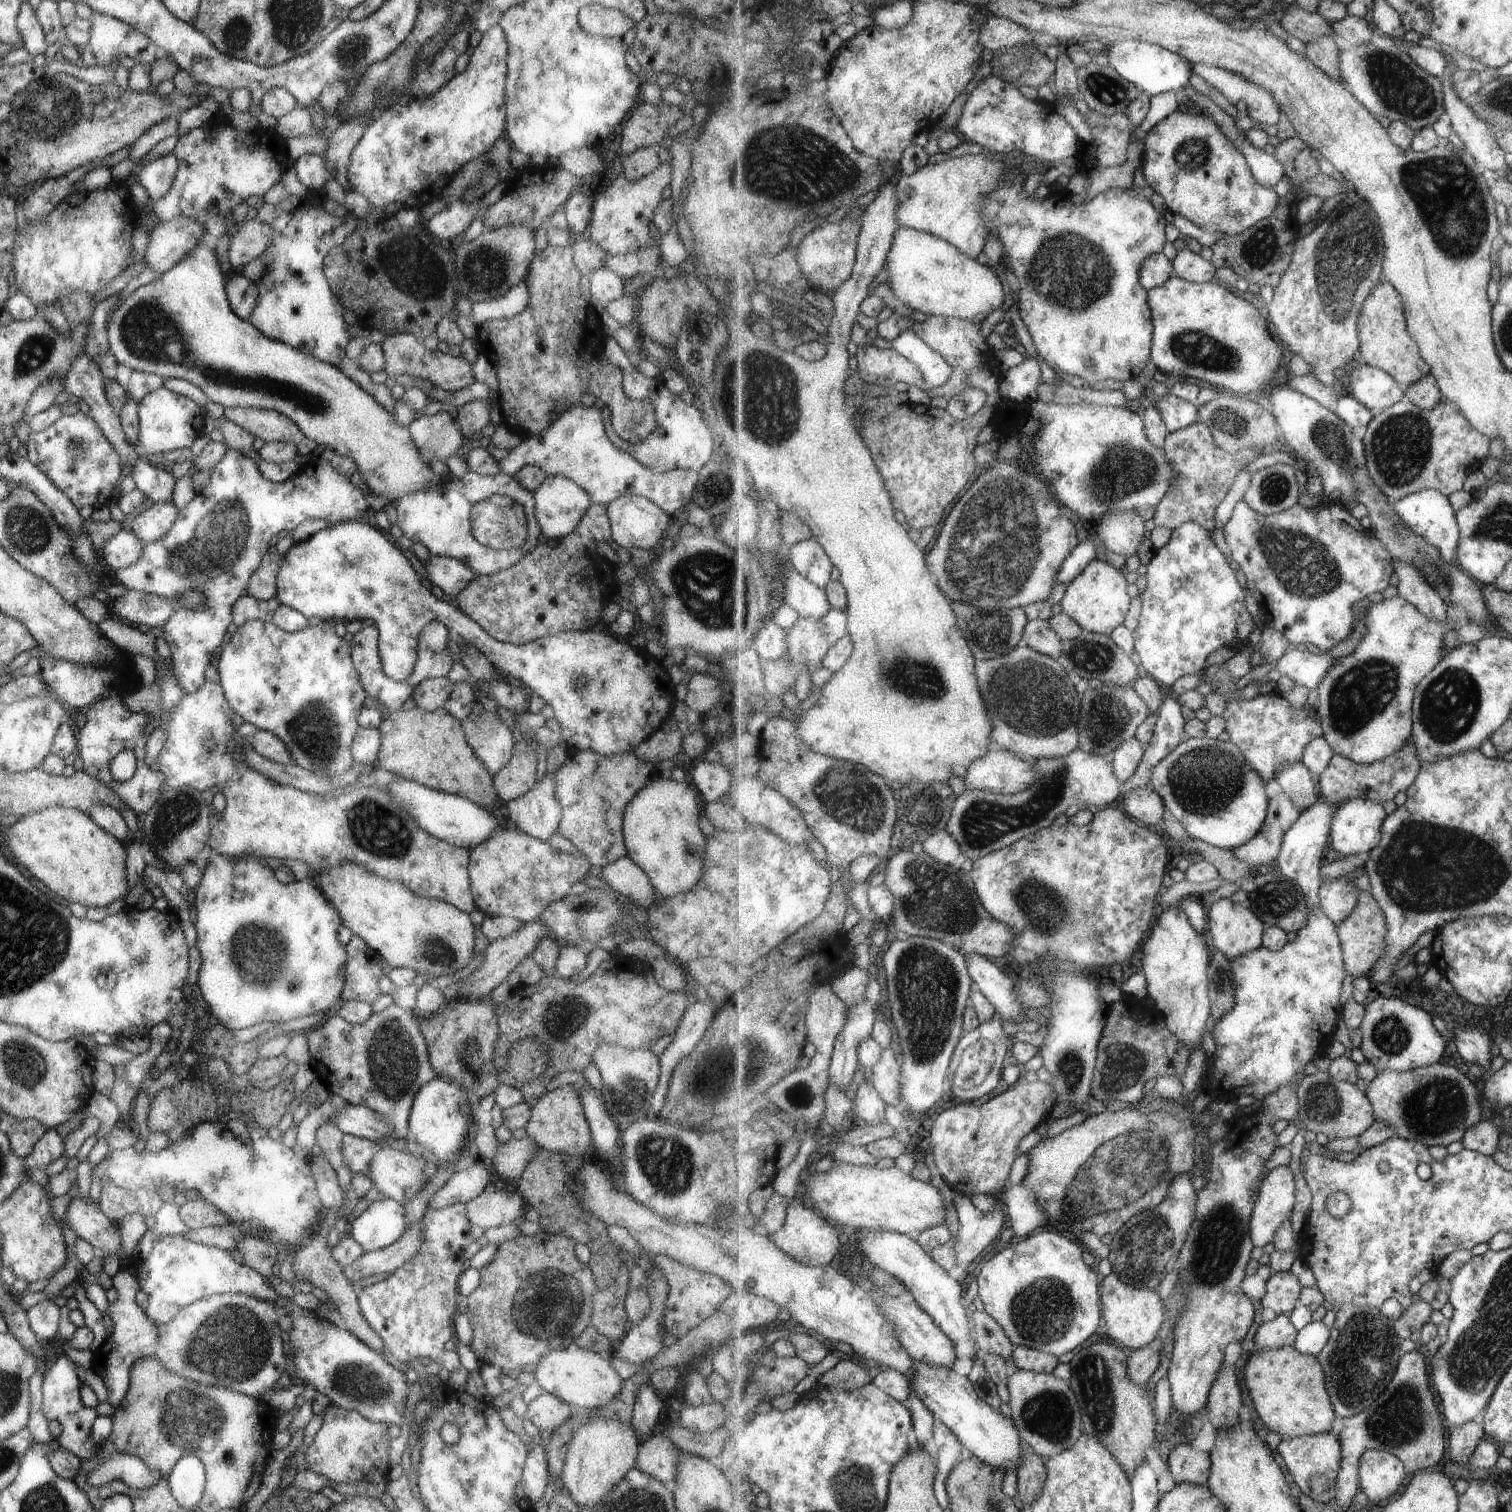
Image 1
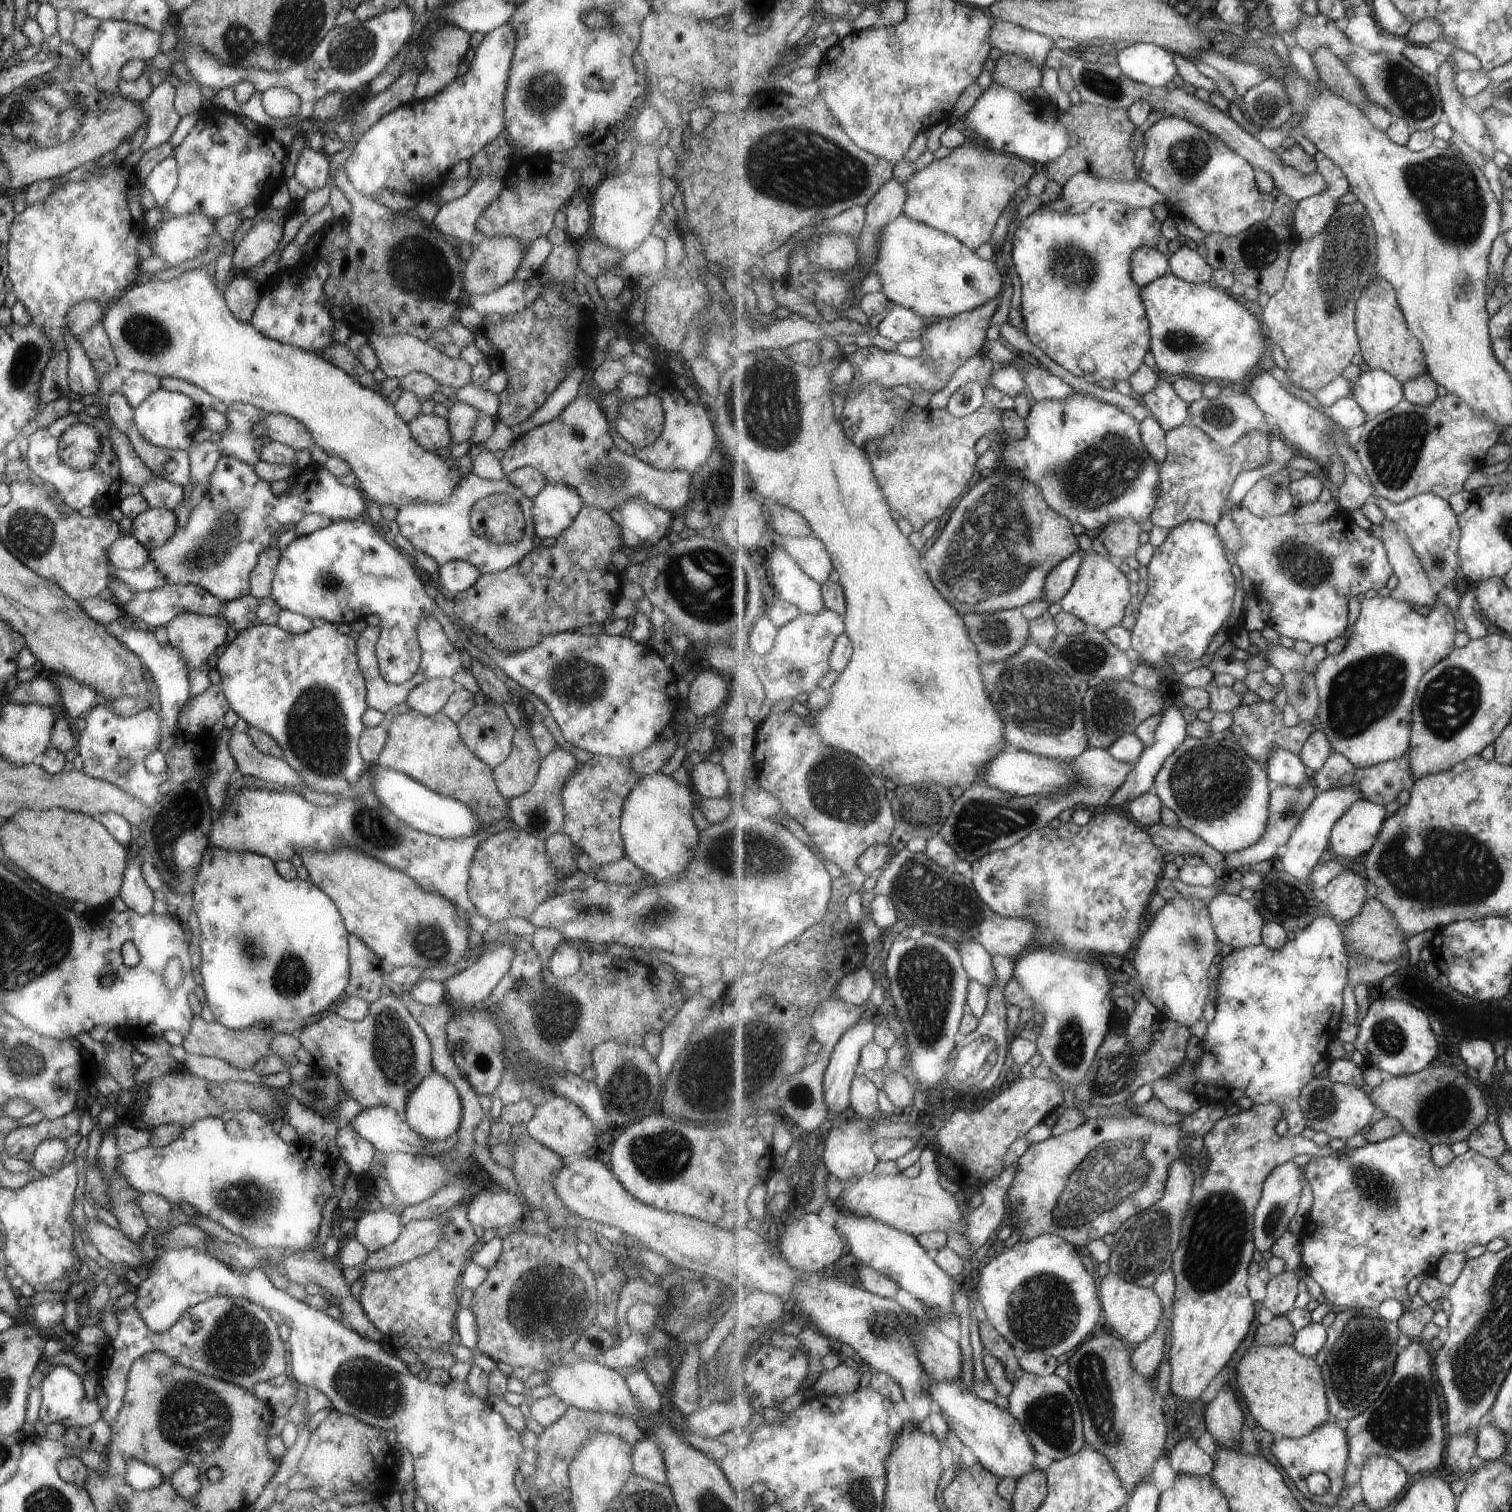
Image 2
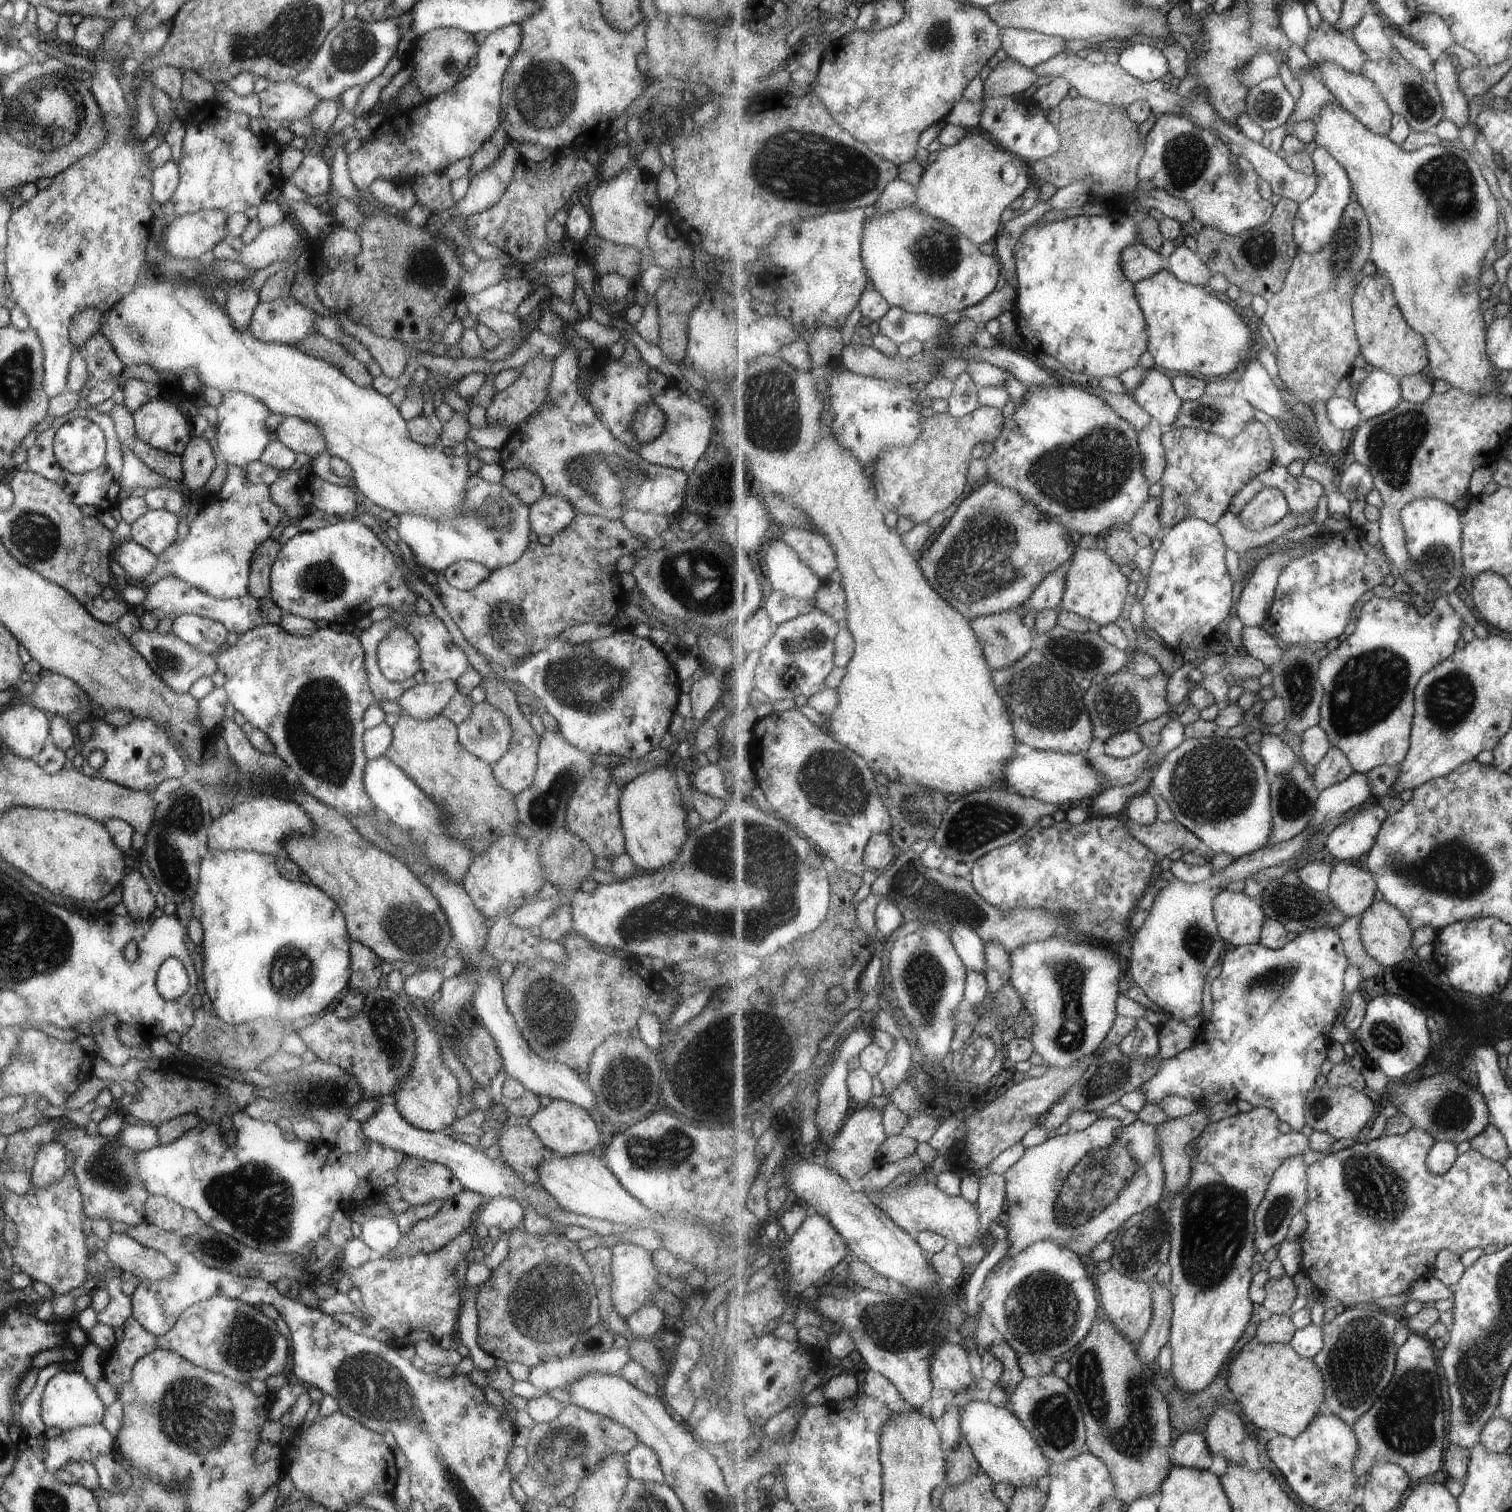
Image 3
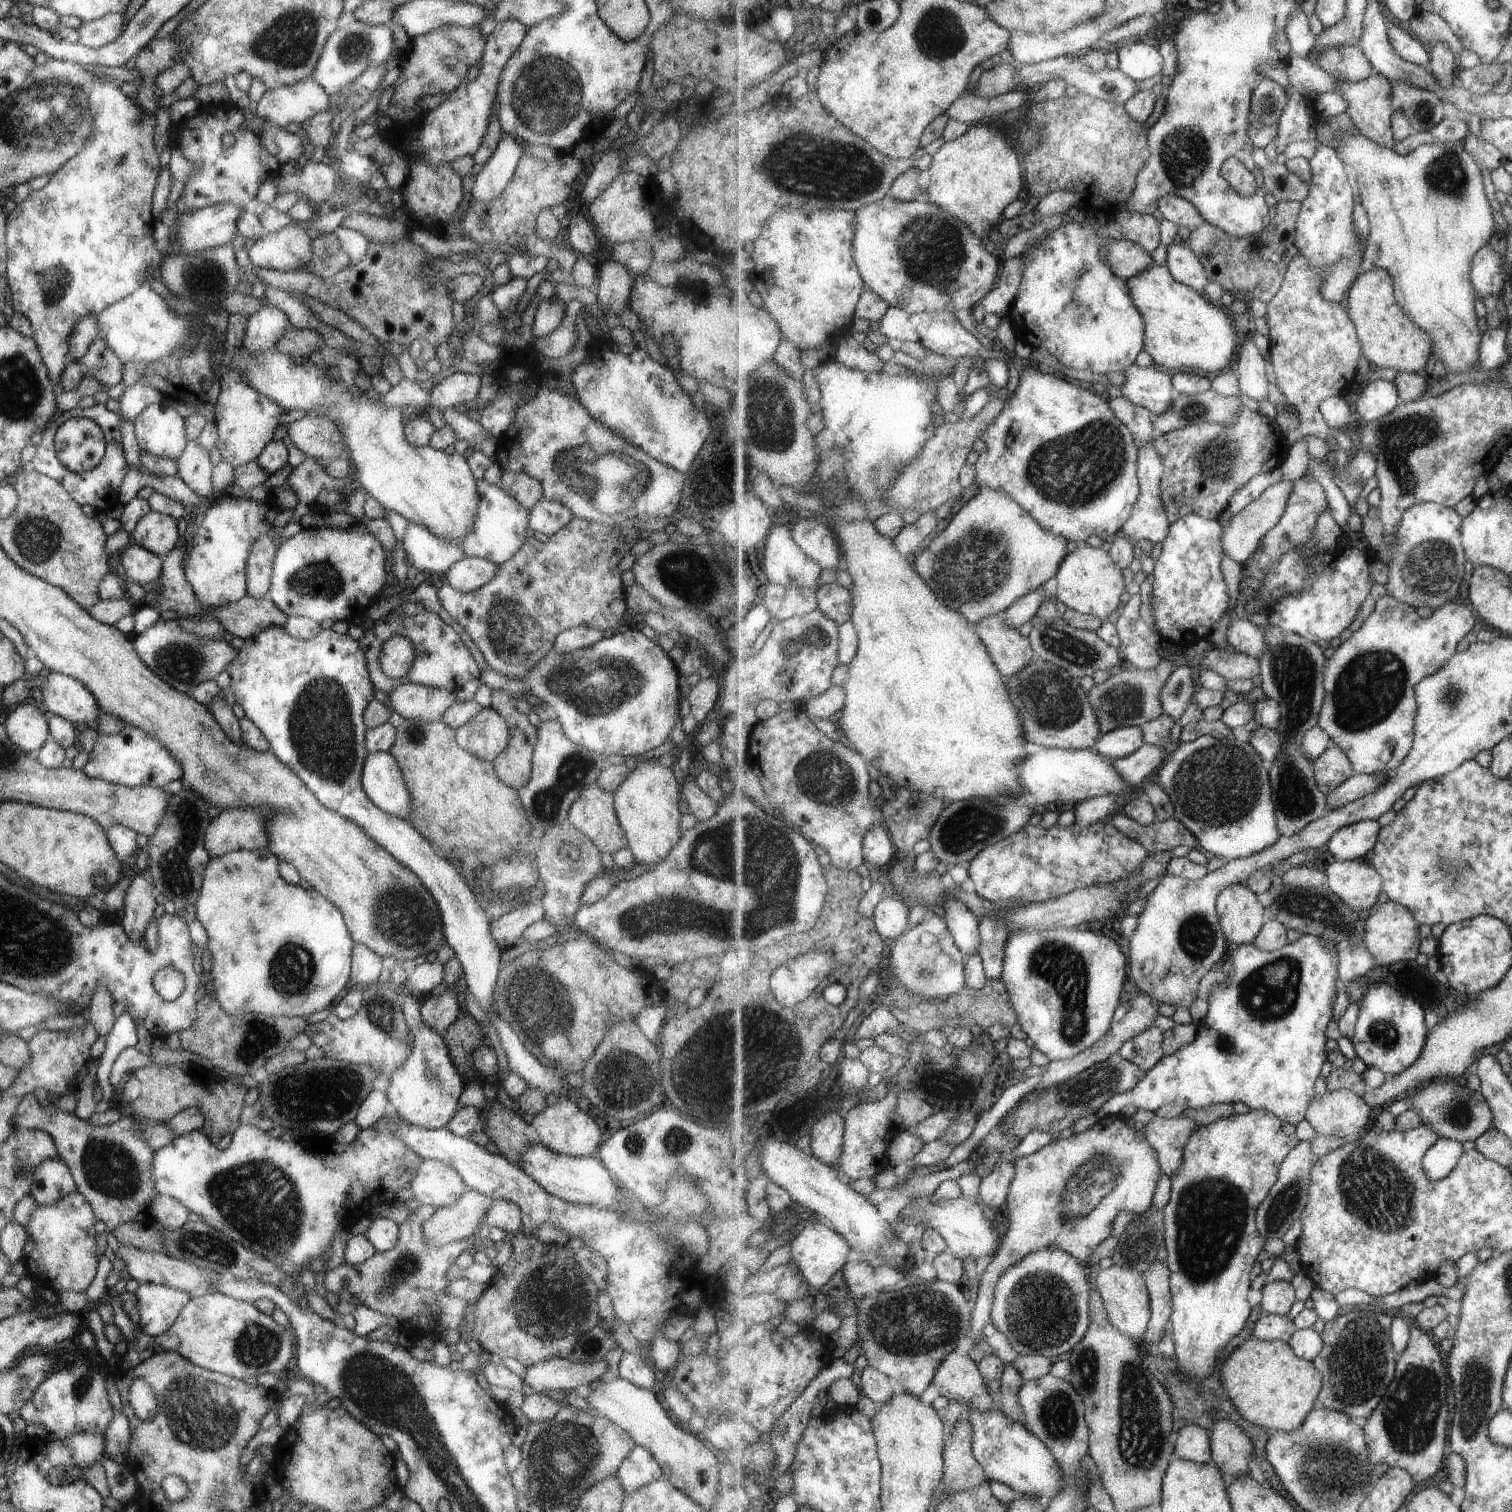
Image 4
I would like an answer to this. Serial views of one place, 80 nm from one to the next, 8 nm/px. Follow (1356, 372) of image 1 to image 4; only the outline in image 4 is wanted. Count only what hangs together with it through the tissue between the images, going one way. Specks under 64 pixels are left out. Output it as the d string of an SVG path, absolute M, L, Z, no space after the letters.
M1383 379L1369 382L1355 397L1356 412L1369 423L1390 415L1402 401L1394 381Z

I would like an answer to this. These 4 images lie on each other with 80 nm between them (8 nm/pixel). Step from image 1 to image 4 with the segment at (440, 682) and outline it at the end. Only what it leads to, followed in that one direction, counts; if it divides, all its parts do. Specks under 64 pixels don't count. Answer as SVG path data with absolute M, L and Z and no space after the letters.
M399 684L388 694L390 708L403 719L438 720L456 701L455 691L419 684Z

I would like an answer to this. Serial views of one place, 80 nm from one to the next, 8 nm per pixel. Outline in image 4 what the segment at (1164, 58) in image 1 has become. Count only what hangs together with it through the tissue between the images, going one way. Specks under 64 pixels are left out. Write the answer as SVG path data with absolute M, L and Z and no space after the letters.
M1134 38L1129 44L1121 47L1120 66L1127 76L1133 80L1145 80L1155 73L1161 72L1163 58L1157 47L1149 46L1143 38Z

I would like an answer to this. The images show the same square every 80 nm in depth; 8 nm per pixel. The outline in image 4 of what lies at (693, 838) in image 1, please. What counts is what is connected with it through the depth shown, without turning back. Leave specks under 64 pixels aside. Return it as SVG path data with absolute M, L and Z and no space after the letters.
M655 758L634 761L633 770L613 792L613 810L635 864L661 862L680 837L680 779L673 768L656 764Z

